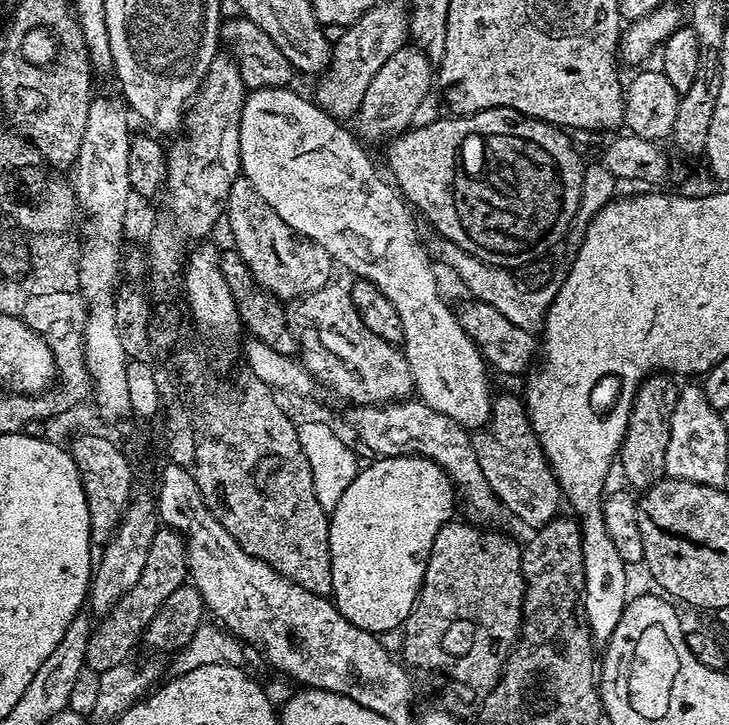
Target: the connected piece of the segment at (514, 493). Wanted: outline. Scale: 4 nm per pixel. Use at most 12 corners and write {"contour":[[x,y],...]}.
{"contour":[[497,395],[471,437],[503,507],[532,530],[560,484],[519,395]]}

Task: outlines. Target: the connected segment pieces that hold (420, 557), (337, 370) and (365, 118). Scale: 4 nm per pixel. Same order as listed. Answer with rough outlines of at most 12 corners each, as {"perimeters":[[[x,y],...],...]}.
{"perimeters":[[[425,456],[361,467],[330,512],[330,596],[400,628],[452,479]],[[336,283],[291,305],[304,369],[348,406],[411,397],[403,351]],[[405,46],[370,78],[354,117],[361,141],[408,131],[434,64]]]}

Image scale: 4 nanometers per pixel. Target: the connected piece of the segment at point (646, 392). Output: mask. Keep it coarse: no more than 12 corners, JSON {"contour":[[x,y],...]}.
{"contour":[[668,374],[636,389],[618,468],[629,489],[665,479],[680,388]]}

